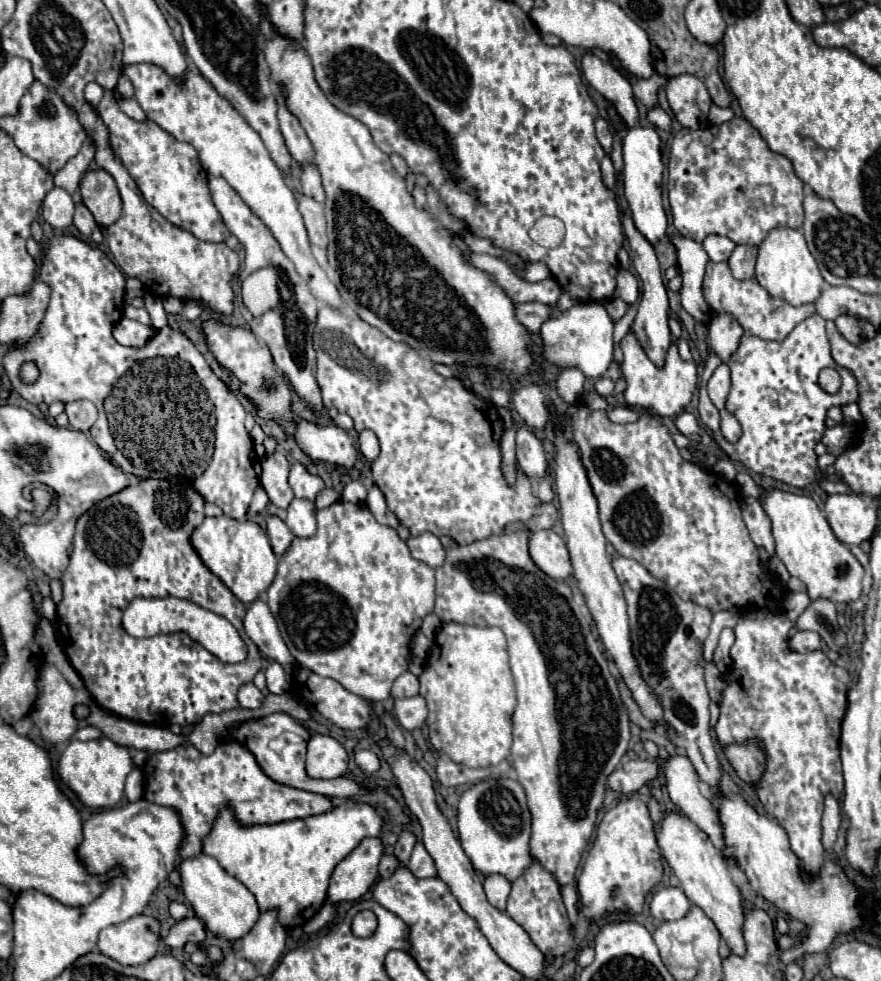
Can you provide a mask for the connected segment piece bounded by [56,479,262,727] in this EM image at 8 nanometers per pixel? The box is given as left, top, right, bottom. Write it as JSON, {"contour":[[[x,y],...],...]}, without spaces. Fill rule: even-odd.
{"contour":[[[142,479],[136,485],[128,485],[116,495],[96,503],[76,521],[74,549],[70,565],[62,575],[64,599],[56,609],[58,615],[58,633],[64,645],[64,651],[72,667],[82,677],[90,695],[104,709],[132,721],[150,723],[150,725],[196,725],[206,713],[222,713],[238,707],[236,693],[240,685],[250,683],[260,671],[262,657],[258,647],[246,637],[242,619],[246,605],[234,597],[234,593],[204,565],[200,555],[190,543],[192,531],[204,519],[204,497],[188,485],[172,485],[166,479]],[[178,597],[202,605],[222,617],[226,617],[242,635],[248,645],[248,663],[222,663],[218,657],[208,653],[204,647],[194,647],[194,641],[186,633],[168,633],[154,635],[148,639],[130,637],[120,621],[124,609],[132,599],[162,599]]]}

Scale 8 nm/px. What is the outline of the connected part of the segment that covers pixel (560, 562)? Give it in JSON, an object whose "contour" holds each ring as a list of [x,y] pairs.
{"contour":[[[552,529],[534,531],[530,535],[530,555],[532,561],[556,581],[564,581],[566,577],[572,575],[566,543]]]}

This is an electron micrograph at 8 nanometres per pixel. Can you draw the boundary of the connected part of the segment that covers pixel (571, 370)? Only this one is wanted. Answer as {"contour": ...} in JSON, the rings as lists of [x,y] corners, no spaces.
{"contour":[[[568,367],[560,373],[560,377],[556,381],[558,397],[566,403],[578,403],[582,385],[584,385],[584,373],[578,367]]]}

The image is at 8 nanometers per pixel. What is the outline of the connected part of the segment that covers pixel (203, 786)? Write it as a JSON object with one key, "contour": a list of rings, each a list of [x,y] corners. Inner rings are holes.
{"contour":[[[220,743],[212,755],[202,755],[192,745],[180,745],[170,751],[152,753],[142,771],[146,779],[144,799],[164,807],[174,807],[182,817],[186,837],[180,847],[180,859],[202,853],[202,839],[208,835],[218,811],[224,805],[232,805],[242,825],[302,819],[326,813],[334,807],[330,797],[280,785],[266,777],[254,755],[240,743]]]}

